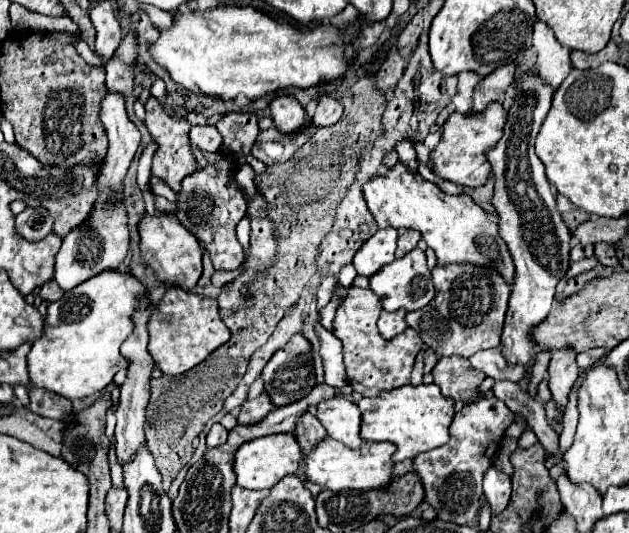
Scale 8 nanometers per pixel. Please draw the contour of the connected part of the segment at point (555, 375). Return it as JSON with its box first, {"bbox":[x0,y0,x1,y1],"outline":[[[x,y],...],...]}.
{"bbox":[547,354,579,410],"outline":[[[551,354],[547,380],[549,380],[549,390],[559,410],[565,410],[569,392],[577,376],[579,376],[579,366],[575,364],[575,354]]]}

